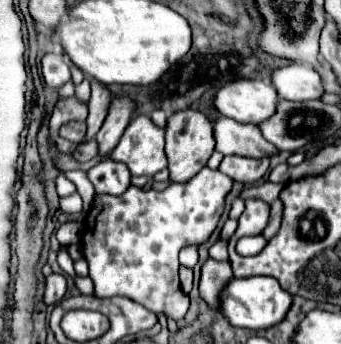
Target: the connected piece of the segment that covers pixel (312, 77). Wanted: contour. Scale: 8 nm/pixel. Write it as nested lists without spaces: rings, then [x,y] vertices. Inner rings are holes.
[[[306,64],[280,66],[272,72],[270,82],[282,100],[292,100],[292,102],[318,100],[324,92],[320,76]]]

